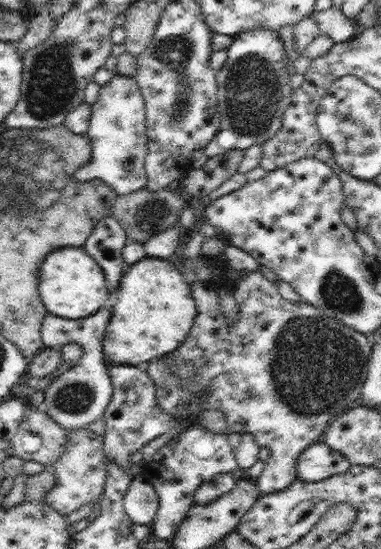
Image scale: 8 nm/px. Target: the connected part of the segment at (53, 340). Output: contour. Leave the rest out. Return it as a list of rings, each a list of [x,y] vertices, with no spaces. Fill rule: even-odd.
[[[47,312],[41,323],[40,335],[45,347],[61,348],[64,344],[76,342],[83,348],[81,360],[69,370],[51,381],[44,392],[42,408],[65,430],[86,427],[103,417],[112,397],[112,382],[109,361],[103,352],[102,338],[109,324],[111,312],[97,312],[84,319],[68,319]]]

